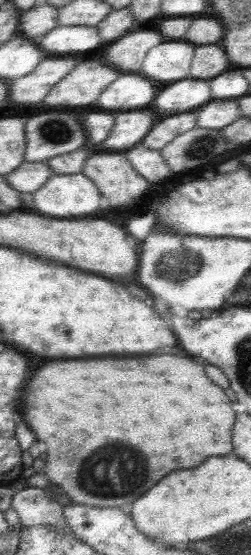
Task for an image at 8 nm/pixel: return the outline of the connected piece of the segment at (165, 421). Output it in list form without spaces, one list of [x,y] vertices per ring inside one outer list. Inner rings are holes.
[[[157,355],[157,357],[145,357],[145,359],[81,359],[81,361],[51,361],[41,367],[37,367],[27,385],[25,385],[25,397],[23,397],[23,421],[33,431],[37,441],[45,443],[45,467],[42,467],[42,474],[51,486],[61,493],[65,493],[68,499],[75,504],[95,506],[100,508],[116,507],[129,512],[129,505],[137,497],[143,495],[149,487],[153,487],[161,477],[173,471],[173,461],[177,469],[191,469],[199,465],[207,457],[227,455],[231,451],[231,425],[235,421],[235,413],[231,409],[231,401],[225,397],[223,389],[213,385],[205,373],[203,367],[193,363],[191,359],[177,357],[177,355]]]

